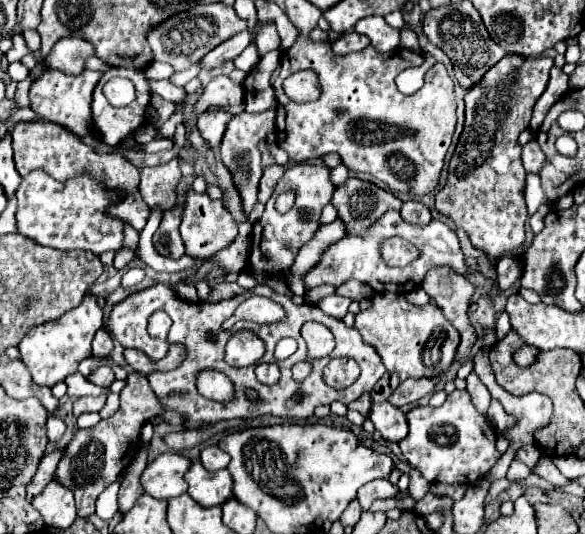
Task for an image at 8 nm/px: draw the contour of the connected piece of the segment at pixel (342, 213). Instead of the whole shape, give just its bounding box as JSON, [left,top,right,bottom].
[331,178,401,236]

